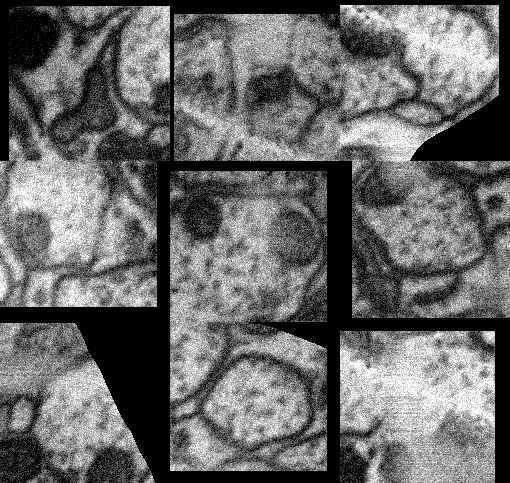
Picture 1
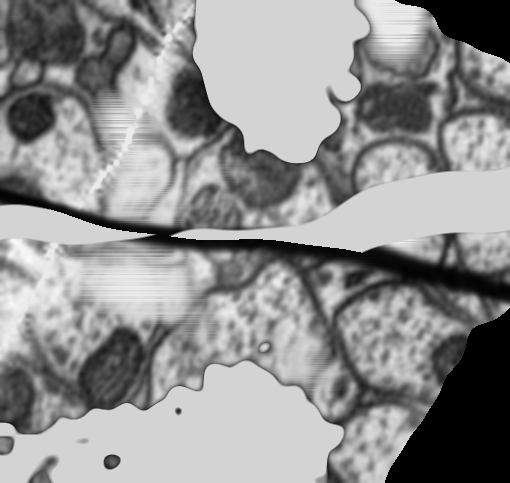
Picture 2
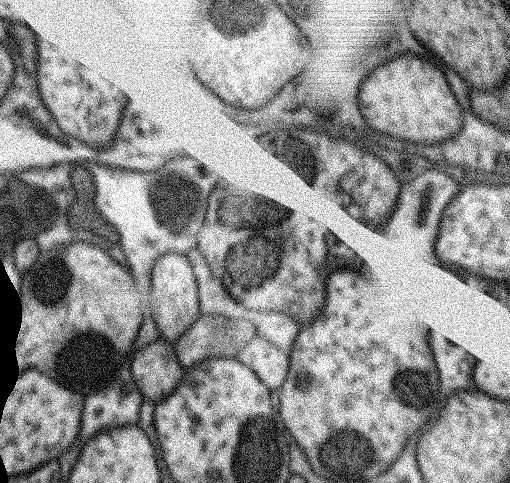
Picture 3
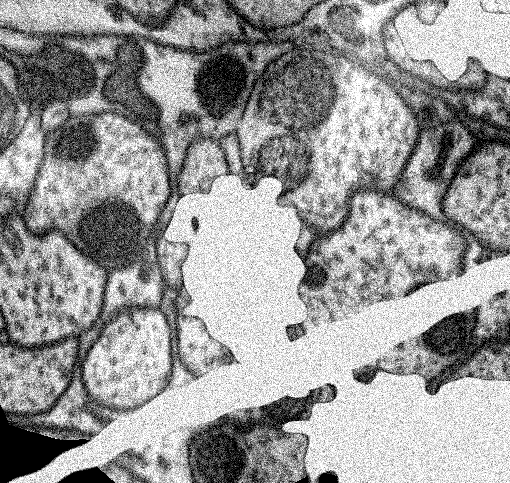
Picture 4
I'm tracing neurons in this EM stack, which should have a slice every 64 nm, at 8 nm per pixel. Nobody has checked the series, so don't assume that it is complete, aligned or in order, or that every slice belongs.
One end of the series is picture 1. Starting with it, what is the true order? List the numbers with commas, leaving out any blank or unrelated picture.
1, 2, 3, 4

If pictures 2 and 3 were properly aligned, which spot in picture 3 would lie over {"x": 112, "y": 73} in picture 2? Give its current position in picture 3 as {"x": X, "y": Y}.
{"x": 91, "y": 203}

